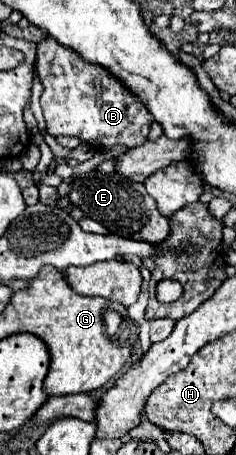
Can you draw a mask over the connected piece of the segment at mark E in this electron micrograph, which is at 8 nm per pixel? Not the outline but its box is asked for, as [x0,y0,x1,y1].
[70,171,170,243]

